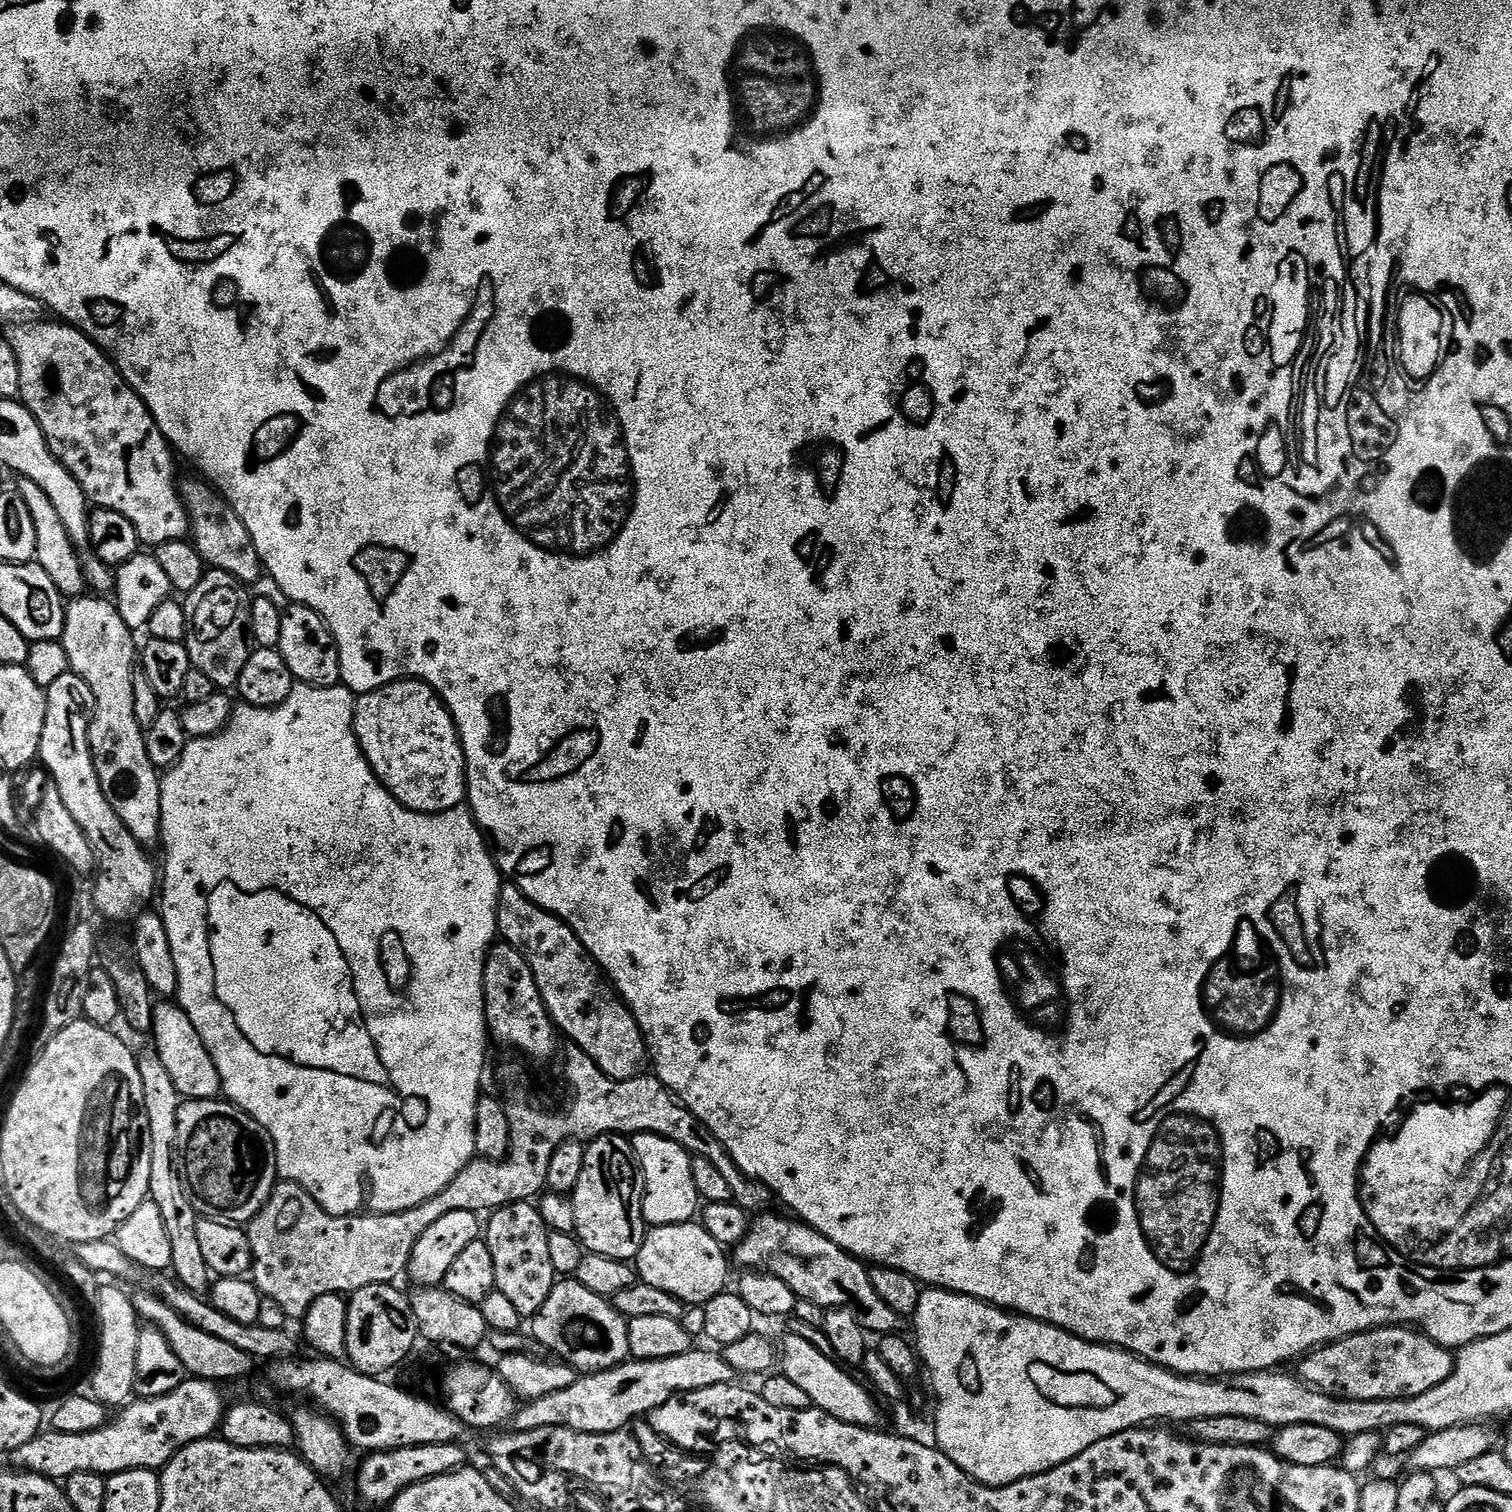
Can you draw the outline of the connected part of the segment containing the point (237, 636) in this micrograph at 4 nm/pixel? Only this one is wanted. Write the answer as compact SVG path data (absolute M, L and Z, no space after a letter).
M208 570L205 571L202 582L198 582L198 586L194 586L194 590L187 593L183 601L186 614L186 634L183 643L188 645L193 668L210 678L213 689L235 689L242 674L242 666L246 666L254 650L253 641L250 639L252 600L248 592L249 589L230 574Z

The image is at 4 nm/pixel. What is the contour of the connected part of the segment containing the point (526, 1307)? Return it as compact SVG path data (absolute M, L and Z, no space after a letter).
M529 1201L508 1204L506 1207L495 1209L488 1219L484 1239L490 1246L490 1254L493 1255L494 1259L496 1289L506 1295L506 1298L517 1307L522 1318L534 1317L538 1310L545 1305L546 1298L549 1297L558 1280L550 1257L549 1230L542 1222L539 1207Z

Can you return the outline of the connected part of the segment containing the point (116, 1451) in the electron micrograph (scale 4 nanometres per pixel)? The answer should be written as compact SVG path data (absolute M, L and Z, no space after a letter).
M185 1378L178 1390L164 1394L162 1398L133 1399L98 1430L90 1430L86 1434L42 1430L30 1438L26 1446L18 1446L18 1450L10 1453L11 1467L57 1482L68 1480L70 1474L83 1472L107 1478L126 1470L163 1469L180 1453L180 1449L209 1439L221 1427L226 1403L220 1388L219 1383L211 1380Z

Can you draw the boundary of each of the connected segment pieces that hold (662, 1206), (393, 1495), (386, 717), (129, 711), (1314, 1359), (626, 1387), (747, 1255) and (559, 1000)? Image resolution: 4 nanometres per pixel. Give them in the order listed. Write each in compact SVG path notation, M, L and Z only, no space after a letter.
M637 1132L631 1137L632 1149L640 1163L640 1175L644 1178L644 1223L661 1228L671 1224L687 1224L697 1219L702 1208L698 1186L694 1186L692 1156L670 1138L662 1138L653 1132Z
M459 1443L444 1445L416 1445L406 1449L379 1451L365 1455L360 1464L360 1473L356 1476L356 1488L368 1504L387 1506L405 1492L412 1484L441 1476L447 1472L457 1472L465 1467L464 1452Z
M396 680L373 692L357 695L354 730L372 773L403 808L432 816L435 812L454 810L465 803L468 794L468 763L464 757L460 731L440 695L423 680Z
M96 594L77 596L67 605L64 613L64 634L62 643L68 655L68 666L77 676L81 676L90 686L94 694L94 707L90 712L88 725L88 741L92 747L92 757L96 773L102 786L102 794L106 794L106 802L114 806L114 814L122 818L126 830L134 834L134 838L145 849L152 850L160 844L160 819L162 818L162 790L160 789L161 773L150 762L150 754L146 754L144 741L145 729L140 727L134 714L134 682L132 677L138 671L138 644L133 629L122 622L122 614L118 614L115 603L111 599L101 598Z
M1389 1326L1359 1332L1315 1349L1300 1357L1294 1372L1303 1384L1310 1384L1336 1400L1374 1402L1426 1394L1426 1390L1434 1390L1434 1386L1446 1382L1455 1365L1453 1349L1443 1348L1411 1327Z
M693 1350L661 1360L633 1359L605 1372L581 1375L574 1386L566 1386L566 1390L554 1390L554 1394L527 1401L517 1407L510 1428L513 1432L538 1430L539 1427L568 1427L590 1434L618 1431L629 1427L635 1416L647 1417L649 1412L662 1406L672 1395L702 1390L703 1387L719 1383L731 1384L737 1376L723 1355L716 1353L715 1356L712 1352Z
M757 1215L749 1223L742 1242L736 1245L734 1260L741 1264L741 1269L780 1278L794 1290L797 1300L814 1302L814 1306L825 1310L851 1309L865 1333L896 1334L901 1331L902 1317L878 1298L874 1286L870 1286L868 1268L861 1261L799 1219L772 1215Z
M508 882L501 887L500 901L496 907L496 927L503 943L514 946L526 958L534 974L534 982L542 994L544 1004L552 1016L552 1022L561 1033L572 1039L571 1043L594 1058L603 1072L612 1080L629 1080L631 1076L641 1075L643 1064L646 1064L648 1048L644 1045L644 1036L638 1022L628 1005L620 999L607 976L604 975L596 959L588 953L586 946L574 934L570 925L557 918L554 913L539 908L533 900L517 888L515 883Z

